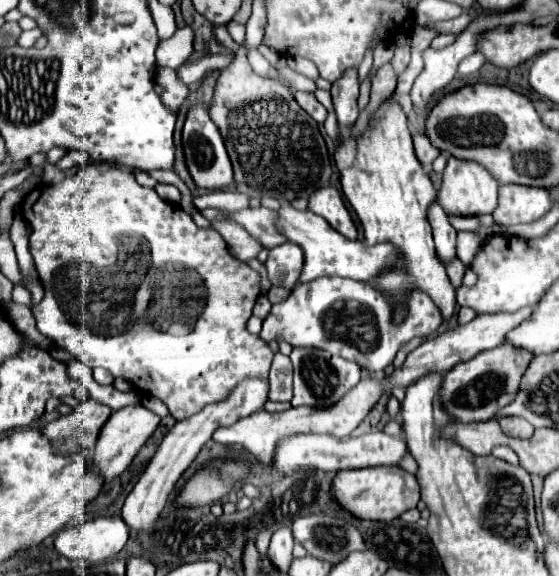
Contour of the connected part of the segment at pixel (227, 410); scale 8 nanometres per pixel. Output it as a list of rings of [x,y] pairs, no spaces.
[[[248,379],[242,381],[236,387],[236,393],[232,393],[232,397],[228,397],[228,401],[224,403],[216,403],[216,405],[208,405],[204,407],[200,413],[178,421],[168,435],[164,437],[160,449],[156,451],[154,459],[150,461],[150,465],[146,467],[146,471],[142,473],[142,477],[138,479],[138,483],[134,485],[134,489],[128,493],[124,507],[122,507],[122,519],[128,523],[128,527],[132,527],[134,531],[140,529],[150,529],[152,521],[156,521],[156,517],[160,515],[160,509],[164,509],[168,493],[174,489],[176,481],[180,479],[180,475],[188,469],[188,465],[194,461],[194,457],[198,455],[198,451],[202,449],[202,445],[206,441],[212,439],[212,433],[218,427],[228,427],[234,425],[238,419],[252,415],[254,411],[260,411],[266,403],[268,395],[268,381],[260,381],[260,379]]]

